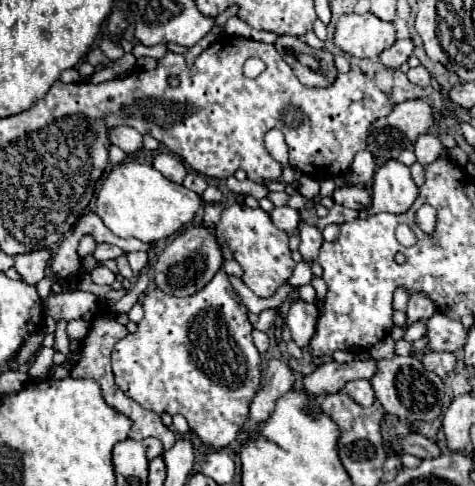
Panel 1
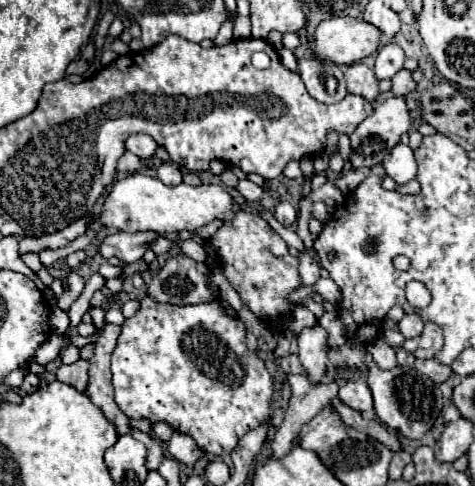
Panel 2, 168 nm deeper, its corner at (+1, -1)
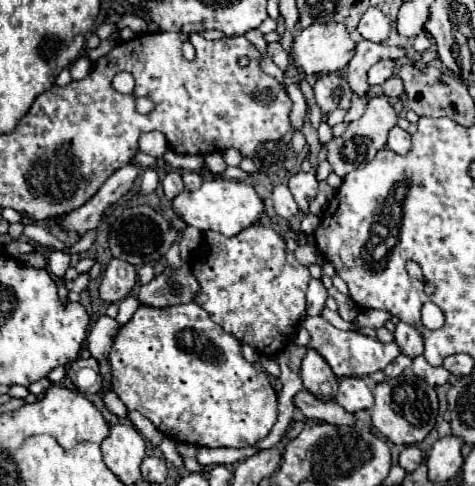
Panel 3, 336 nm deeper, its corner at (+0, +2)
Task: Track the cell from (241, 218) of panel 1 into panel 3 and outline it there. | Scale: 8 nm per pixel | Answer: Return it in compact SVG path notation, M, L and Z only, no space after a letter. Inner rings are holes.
M256 222L248 228L244 228L234 238L226 238L220 232L204 232L204 244L202 254L206 260L196 260L192 264L192 270L200 282L200 294L194 302L198 302L210 318L220 324L224 330L234 334L238 340L246 340L250 346L254 346L264 356L276 356L282 352L294 338L296 328L300 326L300 320L306 314L306 288L308 288L308 266L302 266L294 252L286 248L286 242L280 238L280 234L262 222Z

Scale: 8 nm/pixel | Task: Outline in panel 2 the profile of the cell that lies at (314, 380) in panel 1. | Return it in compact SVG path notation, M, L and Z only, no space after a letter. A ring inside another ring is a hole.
M287 375L287 381L291 383L291 399L285 413L283 425L277 429L275 439L271 443L271 459L285 457L295 439L299 439L303 427L323 409L331 403L331 399L337 395L337 389L341 383L319 383L311 385L305 375Z

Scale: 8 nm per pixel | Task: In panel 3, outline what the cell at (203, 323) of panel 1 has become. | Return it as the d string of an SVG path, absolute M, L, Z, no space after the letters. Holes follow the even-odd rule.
M196 302L168 308L142 304L132 320L120 326L108 358L112 364L112 390L126 408L140 412L176 442L208 448L244 448L266 438L276 424L278 400L266 372L250 364L242 356L238 338L212 322Z

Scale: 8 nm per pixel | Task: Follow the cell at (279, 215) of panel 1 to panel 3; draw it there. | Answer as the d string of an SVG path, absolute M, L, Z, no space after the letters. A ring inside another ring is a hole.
M280 184L280 186L274 188L272 200L274 200L274 210L276 210L278 216L288 220L288 218L298 214L298 206L296 206L296 202L294 202L294 198L292 198L292 194L290 194L286 184Z

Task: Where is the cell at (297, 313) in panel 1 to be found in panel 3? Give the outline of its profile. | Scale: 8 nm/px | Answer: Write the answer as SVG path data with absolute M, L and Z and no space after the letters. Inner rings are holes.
M308 348L308 354L302 360L300 378L304 382L304 388L316 394L320 400L332 400L336 396L338 378L334 376L328 362L314 348Z

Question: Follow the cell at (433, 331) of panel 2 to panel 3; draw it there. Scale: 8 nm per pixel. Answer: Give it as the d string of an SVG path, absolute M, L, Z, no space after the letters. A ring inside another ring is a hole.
M306 316L306 318L302 318L302 326L310 334L310 344L308 346L324 356L324 360L330 364L330 368L332 368L332 372L336 376L370 376L376 370L386 368L396 356L402 354L402 350L400 350L400 346L396 342L382 344L380 340L364 336L364 334L356 332L356 330L342 332L342 330L334 328L322 316Z

